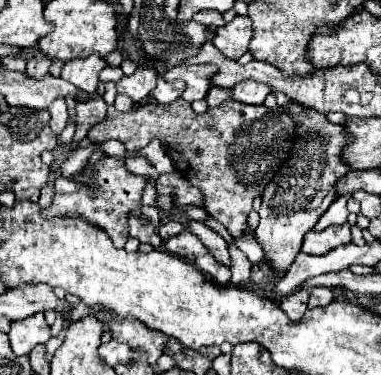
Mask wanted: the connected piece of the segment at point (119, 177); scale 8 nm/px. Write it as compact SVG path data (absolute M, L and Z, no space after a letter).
M101 157L93 169L83 169L81 173L71 175L71 179L79 185L77 193L55 195L51 207L43 209L43 217L51 219L57 215L79 215L85 221L101 227L113 241L115 247L123 247L129 239L127 217L131 211L141 207L141 197L149 175L135 175L125 169L125 159L119 157Z

